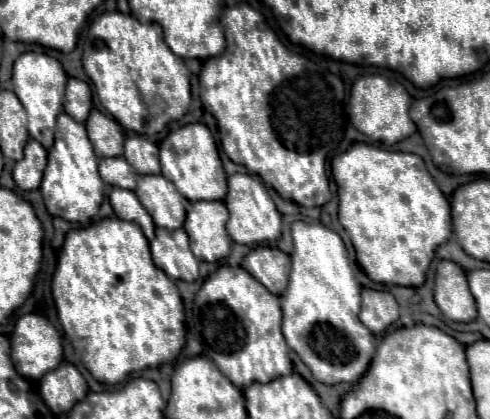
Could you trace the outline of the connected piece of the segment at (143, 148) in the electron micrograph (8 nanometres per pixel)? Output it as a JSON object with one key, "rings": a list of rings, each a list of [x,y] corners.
{"rings":[[[129,136],[125,140],[125,160],[139,172],[139,174],[159,174],[159,158],[157,146],[143,138],[143,136]]]}

